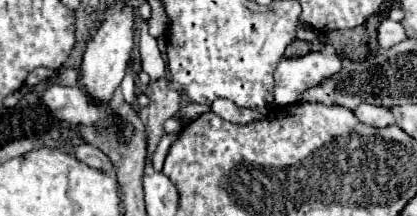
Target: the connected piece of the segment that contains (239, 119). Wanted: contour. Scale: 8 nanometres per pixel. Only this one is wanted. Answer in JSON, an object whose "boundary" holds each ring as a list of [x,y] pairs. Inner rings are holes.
{"boundary":[[[217,99],[213,105],[211,105],[213,113],[221,115],[225,121],[231,121],[231,123],[237,123],[237,125],[247,125],[247,123],[253,123],[253,121],[259,121],[263,119],[263,115],[255,109],[243,109],[243,107],[237,107],[233,101],[229,99]]]}

